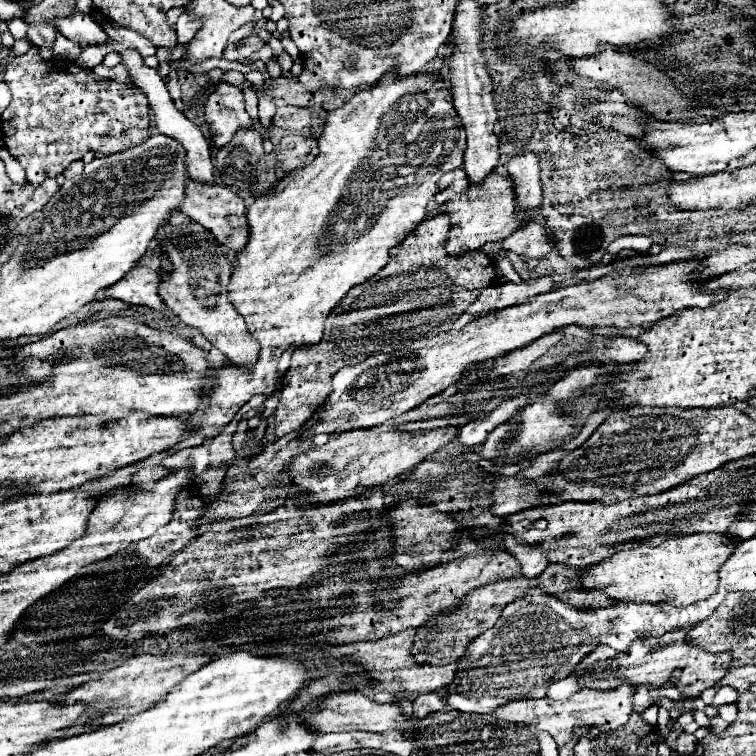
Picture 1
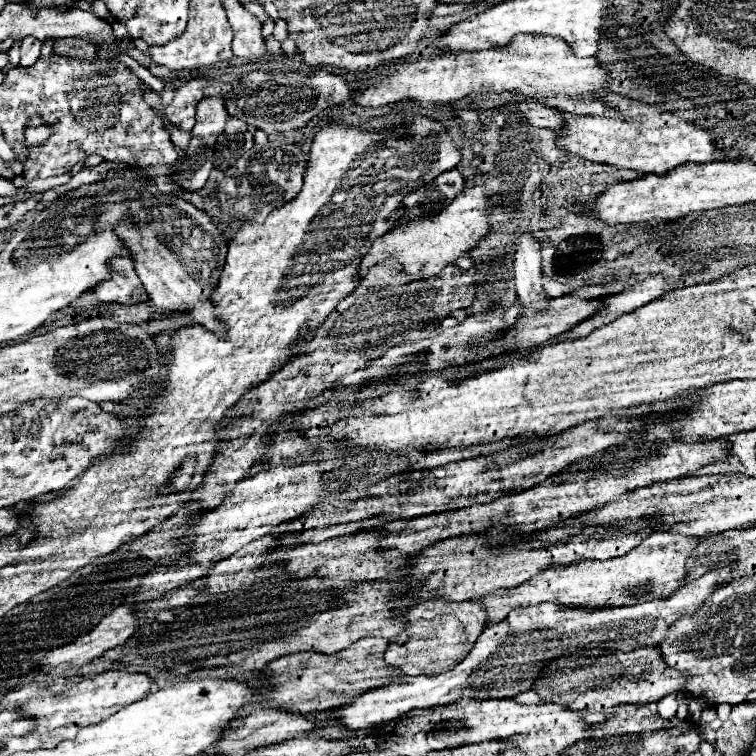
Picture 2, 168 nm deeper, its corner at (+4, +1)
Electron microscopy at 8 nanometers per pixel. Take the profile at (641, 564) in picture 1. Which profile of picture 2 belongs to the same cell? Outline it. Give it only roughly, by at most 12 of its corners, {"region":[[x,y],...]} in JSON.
{"region":[[685,554],[551,564],[481,598],[487,626],[519,606],[599,610],[665,598]]}

